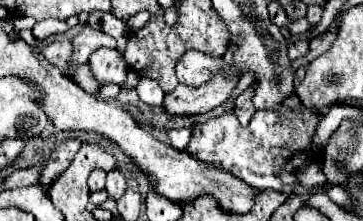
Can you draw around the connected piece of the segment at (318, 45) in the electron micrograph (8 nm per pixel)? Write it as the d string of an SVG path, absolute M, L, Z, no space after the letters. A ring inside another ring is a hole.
M333 28L333 30L327 30L327 32L319 34L319 36L311 38L311 54L309 54L307 58L299 58L299 62L291 62L291 64L293 64L293 70L297 70L299 66L309 64L313 58L325 54L325 52L331 48L331 44L335 42L335 38L337 38L337 30L339 30L339 28Z

